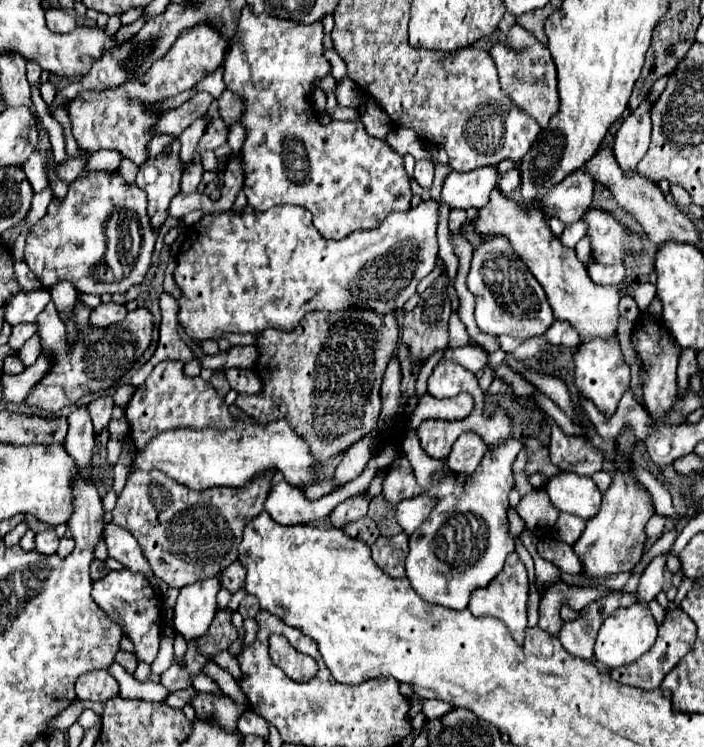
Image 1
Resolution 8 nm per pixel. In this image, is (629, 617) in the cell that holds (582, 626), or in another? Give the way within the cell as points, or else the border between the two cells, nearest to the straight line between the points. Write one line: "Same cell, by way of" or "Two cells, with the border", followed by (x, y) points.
Two cells, with the border (594, 655), (593, 649), (602, 622), (613, 610), (640, 602)

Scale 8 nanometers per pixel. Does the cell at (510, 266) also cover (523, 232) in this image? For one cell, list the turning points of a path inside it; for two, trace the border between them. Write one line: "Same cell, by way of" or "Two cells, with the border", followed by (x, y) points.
Two cells, with the border (485, 238), (505, 236), (505, 239), (509, 240), (514, 254), (526, 264), (534, 278), (542, 285), (548, 302), (552, 307), (555, 321)

